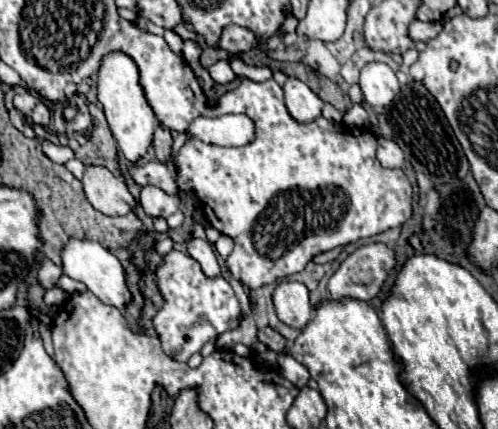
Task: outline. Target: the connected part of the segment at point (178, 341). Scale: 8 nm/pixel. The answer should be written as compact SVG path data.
M168 252L158 272L158 288L164 296L164 306L154 316L154 328L162 340L162 350L166 356L178 362L188 362L194 352L220 336L226 330L236 330L242 320L242 310L232 286L224 276L208 278L200 270L200 264L182 252Z

